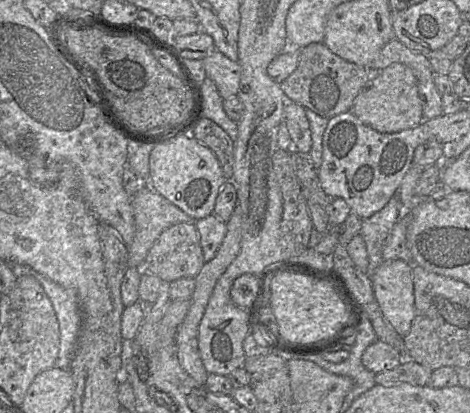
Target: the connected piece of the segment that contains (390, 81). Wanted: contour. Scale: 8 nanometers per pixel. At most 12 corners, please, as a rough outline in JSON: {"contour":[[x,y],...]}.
{"contour":[[402,63],[373,72],[351,111],[381,133],[425,119]]}

